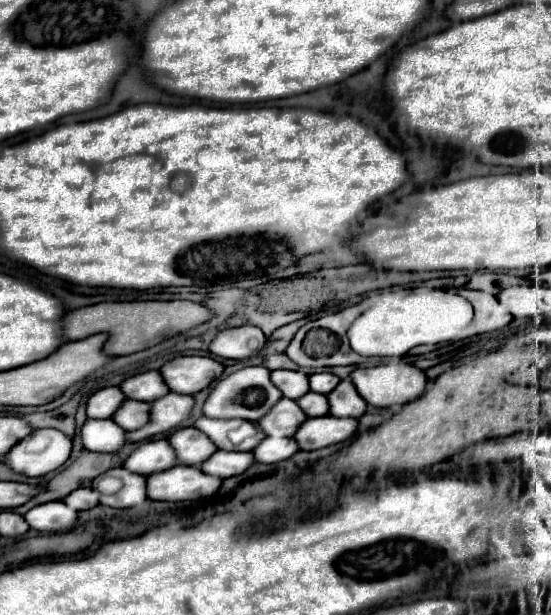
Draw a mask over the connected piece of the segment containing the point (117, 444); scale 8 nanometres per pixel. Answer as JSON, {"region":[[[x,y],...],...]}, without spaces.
{"region":[[[86,420],[82,430],[82,444],[92,452],[116,452],[126,444],[126,432],[112,420]]]}

